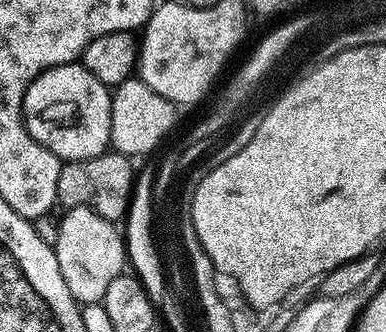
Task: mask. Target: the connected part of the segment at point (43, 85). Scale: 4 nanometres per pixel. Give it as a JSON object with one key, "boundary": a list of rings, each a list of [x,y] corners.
{"boundary":[[[80,62],[64,63],[44,71],[25,94],[25,128],[62,161],[90,159],[106,154],[111,140],[110,88]]]}

